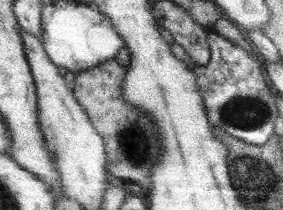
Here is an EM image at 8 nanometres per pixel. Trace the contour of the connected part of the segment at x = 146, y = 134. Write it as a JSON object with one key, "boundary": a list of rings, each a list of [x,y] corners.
{"boundary":[[[112,59],[95,68],[76,74],[75,96],[80,105],[87,110],[92,125],[99,130],[107,144],[107,170],[111,175],[126,182],[133,182],[148,190],[151,189],[151,171],[159,160],[163,145],[151,117],[140,109],[127,103],[123,96],[127,66]]]}

